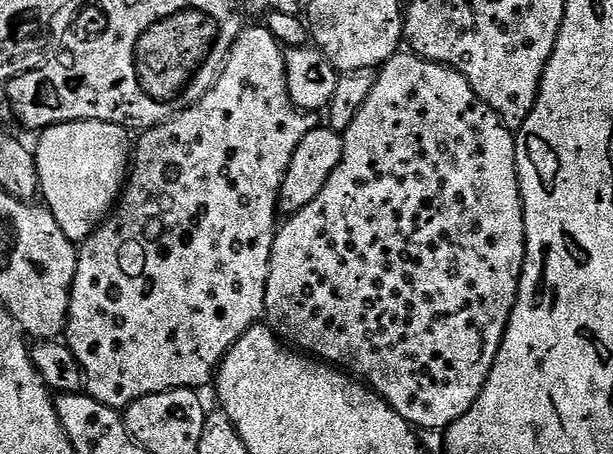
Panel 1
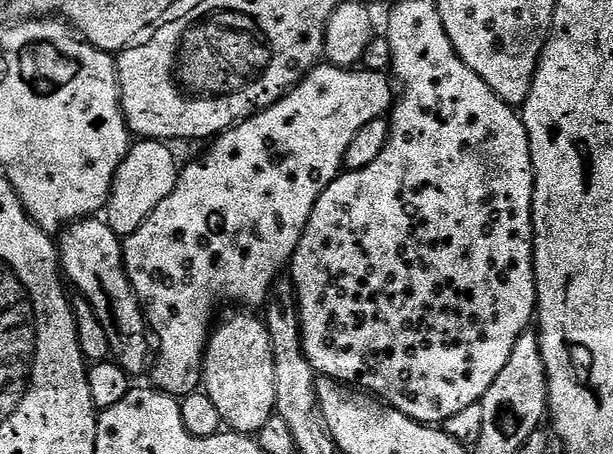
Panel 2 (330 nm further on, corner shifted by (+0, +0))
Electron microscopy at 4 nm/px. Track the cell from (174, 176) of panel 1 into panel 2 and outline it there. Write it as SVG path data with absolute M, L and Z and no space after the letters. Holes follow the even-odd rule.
M321 62L315 68L311 68L277 104L272 104L261 112L255 112L247 120L241 120L234 127L227 128L207 145L207 148L209 147L208 153L201 160L196 160L193 164L186 165L185 168L183 165L179 169L172 193L148 215L146 222L142 222L142 226L138 226L138 230L134 230L134 234L126 237L122 244L124 270L128 275L132 292L136 295L140 307L143 309L149 329L154 333L155 339L156 336L160 339L160 357L157 360L155 357L150 368L150 373L152 372L151 383L155 387L162 392L167 392L169 396L177 398L186 397L201 387L204 349L208 347L208 337L214 327L214 321L217 319L216 307L224 303L245 304L248 307L245 309L256 310L268 303L268 293L272 291L272 285L283 273L280 271L283 268L285 271L286 265L295 254L298 242L306 230L306 222L310 222L310 214L314 210L318 198L326 190L326 186L330 186L330 182L334 182L337 176L341 175L344 154L347 147L350 146L350 142L354 140L354 134L358 134L358 130L362 130L362 126L366 126L366 122L374 122L387 117L393 103L394 84L385 73L338 68L335 64Z

